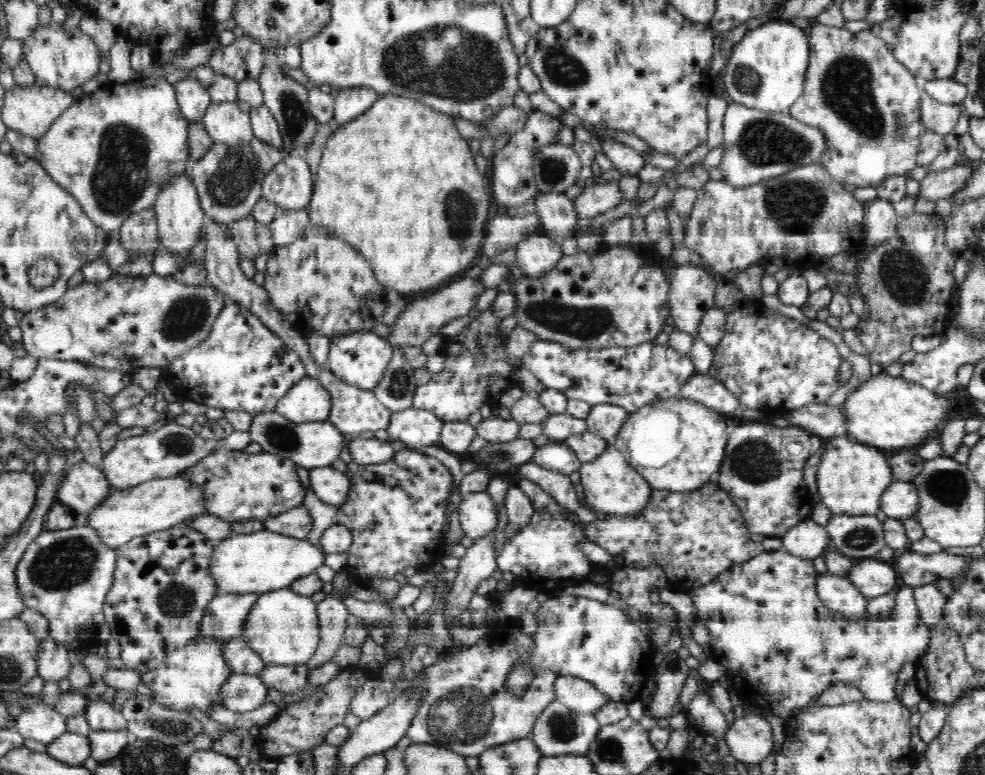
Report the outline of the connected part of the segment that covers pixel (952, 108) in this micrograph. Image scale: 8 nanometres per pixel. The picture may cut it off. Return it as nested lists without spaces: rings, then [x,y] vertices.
[[[922,89],[921,121],[926,130],[931,130],[941,135],[954,133],[961,112],[962,106],[960,104],[942,104],[934,100]]]

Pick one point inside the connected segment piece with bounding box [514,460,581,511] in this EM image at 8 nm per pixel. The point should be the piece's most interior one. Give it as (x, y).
(559, 486)

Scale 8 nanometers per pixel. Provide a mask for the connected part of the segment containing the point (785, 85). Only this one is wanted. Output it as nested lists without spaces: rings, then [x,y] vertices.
[[[786,21],[756,22],[733,46],[723,84],[735,103],[764,112],[787,113],[803,94],[811,48],[807,30]]]

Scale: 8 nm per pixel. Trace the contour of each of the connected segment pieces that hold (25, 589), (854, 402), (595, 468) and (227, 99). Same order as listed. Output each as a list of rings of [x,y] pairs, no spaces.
[[[79,523],[64,530],[43,530],[24,551],[16,567],[16,582],[28,609],[40,612],[48,619],[49,636],[66,649],[89,650],[99,641],[94,632],[96,624],[105,621],[104,601],[114,583],[118,553],[110,545],[104,545],[103,538],[90,525]]]
[[[886,372],[871,378],[848,394],[843,410],[847,434],[865,445],[878,446],[884,450],[908,448],[932,438],[940,424],[948,416],[948,400],[942,395],[928,391],[921,384],[892,377]]]
[[[612,443],[598,458],[590,463],[582,463],[579,472],[586,500],[594,509],[608,515],[638,518],[650,506],[653,489],[650,483],[628,464]]]
[[[200,64],[193,68],[194,76],[210,93],[211,102],[236,103],[238,100],[237,82],[226,75],[216,73],[207,64]]]

